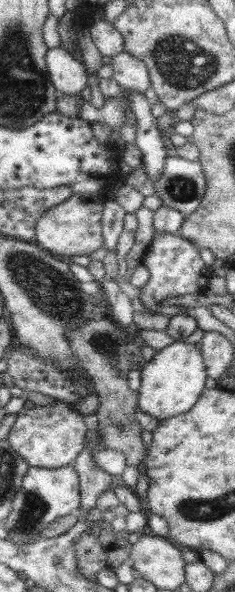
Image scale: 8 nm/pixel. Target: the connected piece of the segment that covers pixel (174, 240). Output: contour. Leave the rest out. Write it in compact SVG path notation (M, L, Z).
M153 232L151 243L142 255L140 263L147 268L148 278L145 285L139 287L138 299L150 314L155 314L157 305L167 297L205 291L205 285L211 276L210 267L199 258L198 248L177 233Z

